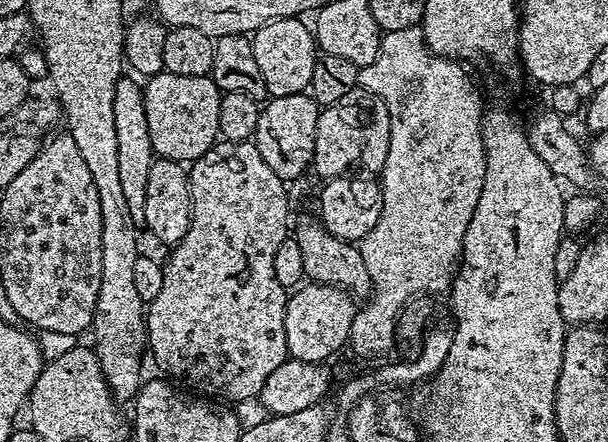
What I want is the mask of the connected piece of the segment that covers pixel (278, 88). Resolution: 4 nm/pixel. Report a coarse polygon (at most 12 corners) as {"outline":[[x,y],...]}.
{"outline":[[302,18],[250,36],[268,96],[311,86],[317,44]]}

